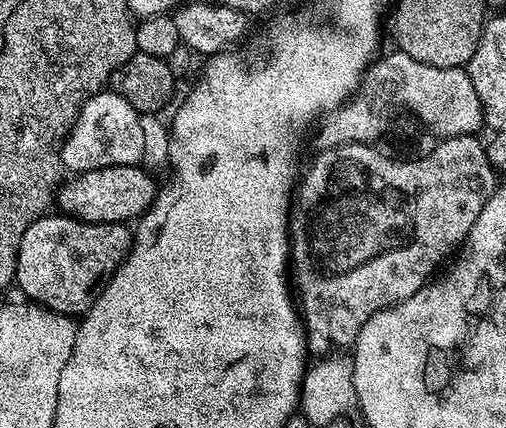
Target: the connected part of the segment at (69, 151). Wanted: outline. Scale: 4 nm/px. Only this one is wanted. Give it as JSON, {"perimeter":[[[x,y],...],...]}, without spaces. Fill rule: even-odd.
{"perimeter":[[[101,91],[89,98],[80,109],[75,125],[78,127],[78,139],[71,135],[63,138],[62,153],[65,158],[76,153],[80,167],[99,165],[140,165],[143,155],[146,133],[140,126],[141,114],[137,113],[122,95],[115,91]]]}

